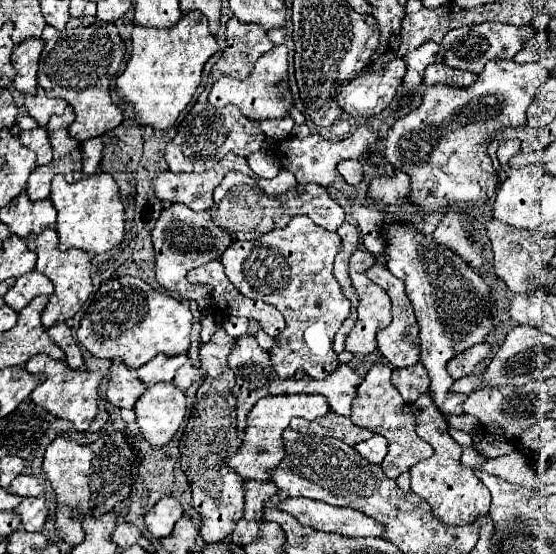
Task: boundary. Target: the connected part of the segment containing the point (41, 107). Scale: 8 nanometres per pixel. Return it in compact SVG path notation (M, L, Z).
M38 87L34 95L26 95L24 105L26 105L28 113L40 123L40 127L44 127L48 123L50 115L62 115L68 103L64 99L50 99L50 97L46 97L42 87Z

